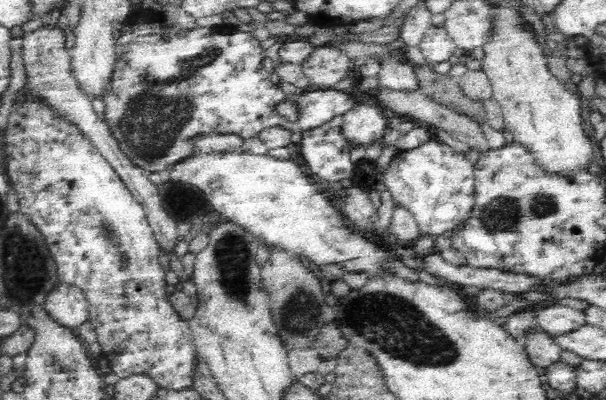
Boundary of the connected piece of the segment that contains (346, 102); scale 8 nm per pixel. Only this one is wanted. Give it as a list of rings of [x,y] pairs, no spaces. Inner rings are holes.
[[[161,20],[158,22],[147,22],[142,24],[131,25],[128,22],[123,24],[120,36],[115,41],[116,48],[116,68],[112,77],[112,90],[106,93],[106,98],[103,100],[105,104],[105,119],[104,122],[108,125],[109,133],[118,141],[121,150],[133,161],[136,167],[149,171],[150,173],[159,172],[169,168],[173,163],[179,162],[179,159],[185,158],[187,155],[193,154],[196,139],[203,136],[213,134],[237,134],[244,140],[258,136],[264,129],[271,126],[283,126],[291,133],[305,133],[330,122],[335,117],[343,117],[344,114],[351,110],[354,106],[354,101],[345,91],[337,91],[333,89],[315,90],[312,92],[305,92],[303,95],[295,93],[294,95],[287,95],[278,86],[274,85],[270,80],[271,73],[263,69],[263,46],[261,41],[255,39],[255,36],[250,31],[241,31],[237,28],[206,28],[200,25],[187,30],[187,28],[173,28],[173,26],[165,25]],[[281,102],[291,102],[297,109],[298,119],[291,120],[281,114],[277,113],[279,104]]]

